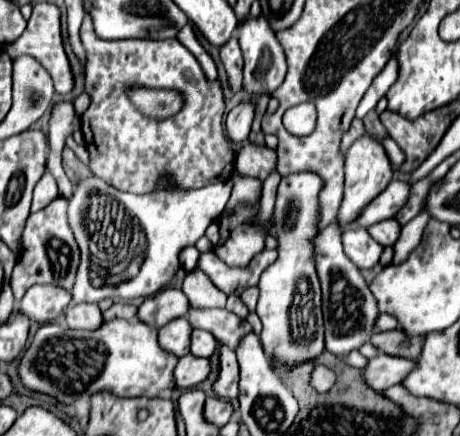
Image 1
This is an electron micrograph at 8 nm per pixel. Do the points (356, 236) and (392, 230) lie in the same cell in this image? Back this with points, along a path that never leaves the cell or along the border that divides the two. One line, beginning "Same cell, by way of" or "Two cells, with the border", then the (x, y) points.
Two cells, with the border (368, 230), (368, 233), (372, 236), (372, 239), (375, 239), (378, 243), (380, 243), (380, 245), (382, 245), (383, 248)

